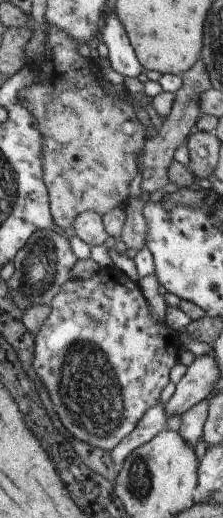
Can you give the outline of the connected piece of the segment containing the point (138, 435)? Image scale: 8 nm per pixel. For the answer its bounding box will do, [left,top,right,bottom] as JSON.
[112,403,168,465]

